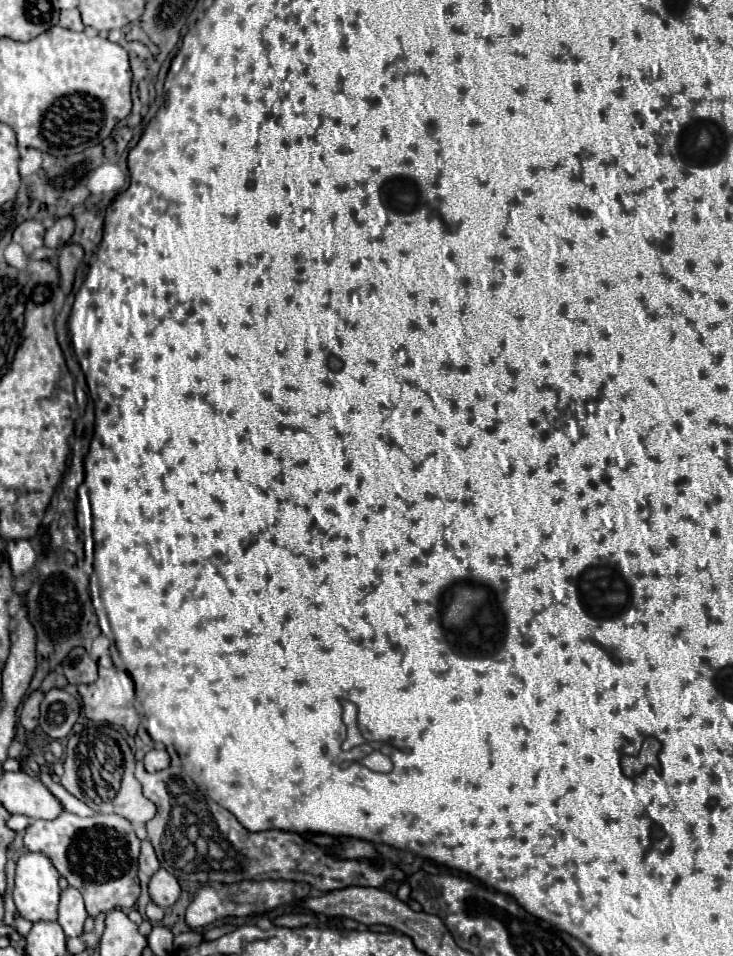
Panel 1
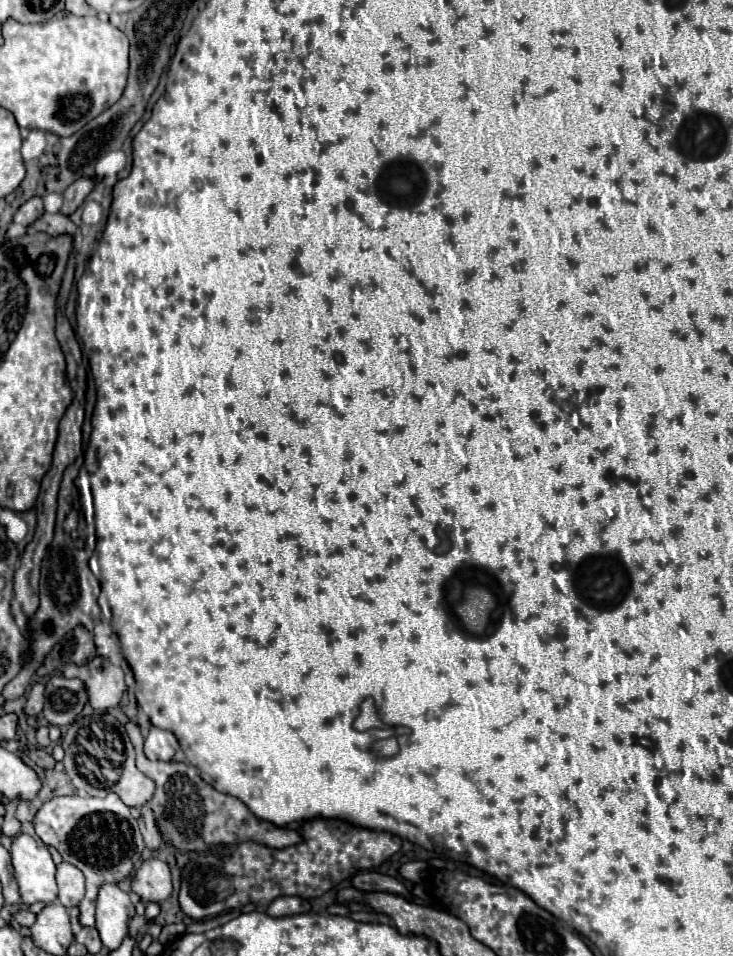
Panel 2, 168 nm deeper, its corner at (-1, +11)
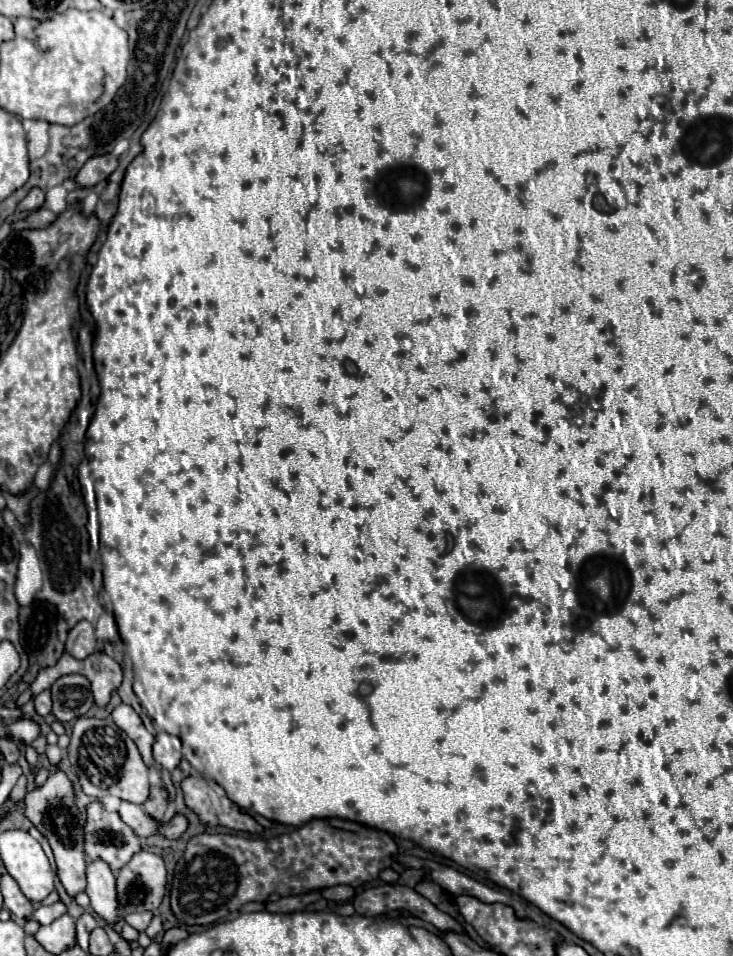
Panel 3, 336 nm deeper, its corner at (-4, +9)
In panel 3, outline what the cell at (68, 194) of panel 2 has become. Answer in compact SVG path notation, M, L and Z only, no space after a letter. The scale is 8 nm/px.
M112 154L90 158L76 176L76 184L80 188L94 188L98 182L106 180L118 166L118 160Z

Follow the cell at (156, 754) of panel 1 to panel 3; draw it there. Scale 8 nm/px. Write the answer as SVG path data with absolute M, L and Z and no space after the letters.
M158 732L156 740L154 740L154 746L152 746L152 752L154 752L154 760L162 768L174 770L178 766L180 758L182 758L181 740L177 736L166 732Z

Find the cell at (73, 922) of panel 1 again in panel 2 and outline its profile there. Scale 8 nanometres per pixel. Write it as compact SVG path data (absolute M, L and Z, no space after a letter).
M61 862L57 866L57 886L59 886L57 900L65 908L77 906L85 896L85 876L77 866L69 862Z

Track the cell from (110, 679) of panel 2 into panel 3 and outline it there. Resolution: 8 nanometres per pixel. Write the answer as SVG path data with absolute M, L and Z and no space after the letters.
M104 652L92 654L86 660L76 660L70 654L62 654L56 666L40 670L38 678L32 682L32 694L38 696L40 692L48 690L60 676L64 674L82 674L92 684L94 704L100 708L106 708L110 702L112 692L122 684L122 668L120 664L106 656Z

